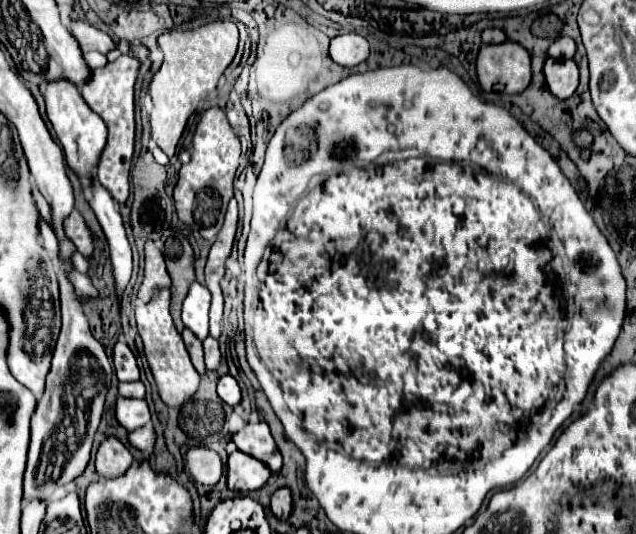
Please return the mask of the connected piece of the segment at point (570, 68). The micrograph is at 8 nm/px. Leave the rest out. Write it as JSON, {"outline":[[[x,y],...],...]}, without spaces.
{"outline":[[[548,58],[544,64],[544,74],[550,92],[560,100],[570,98],[578,88],[578,66],[574,60]]]}

